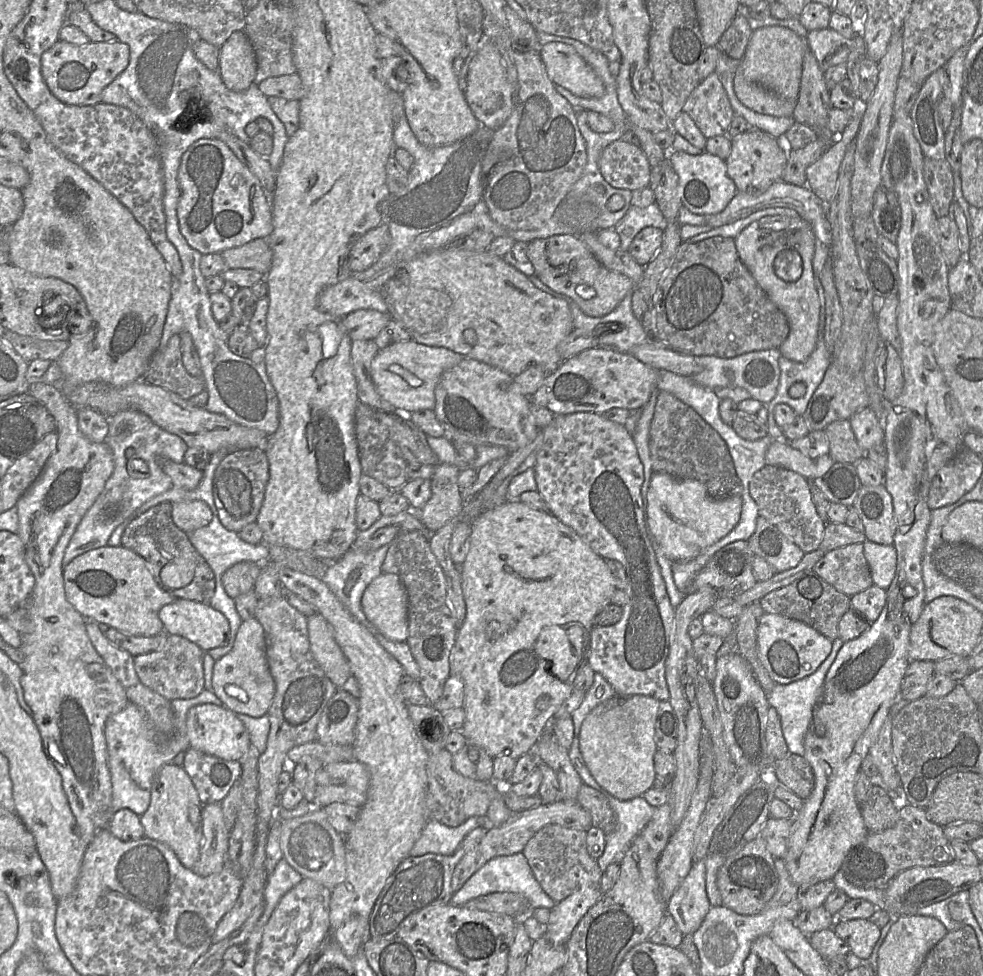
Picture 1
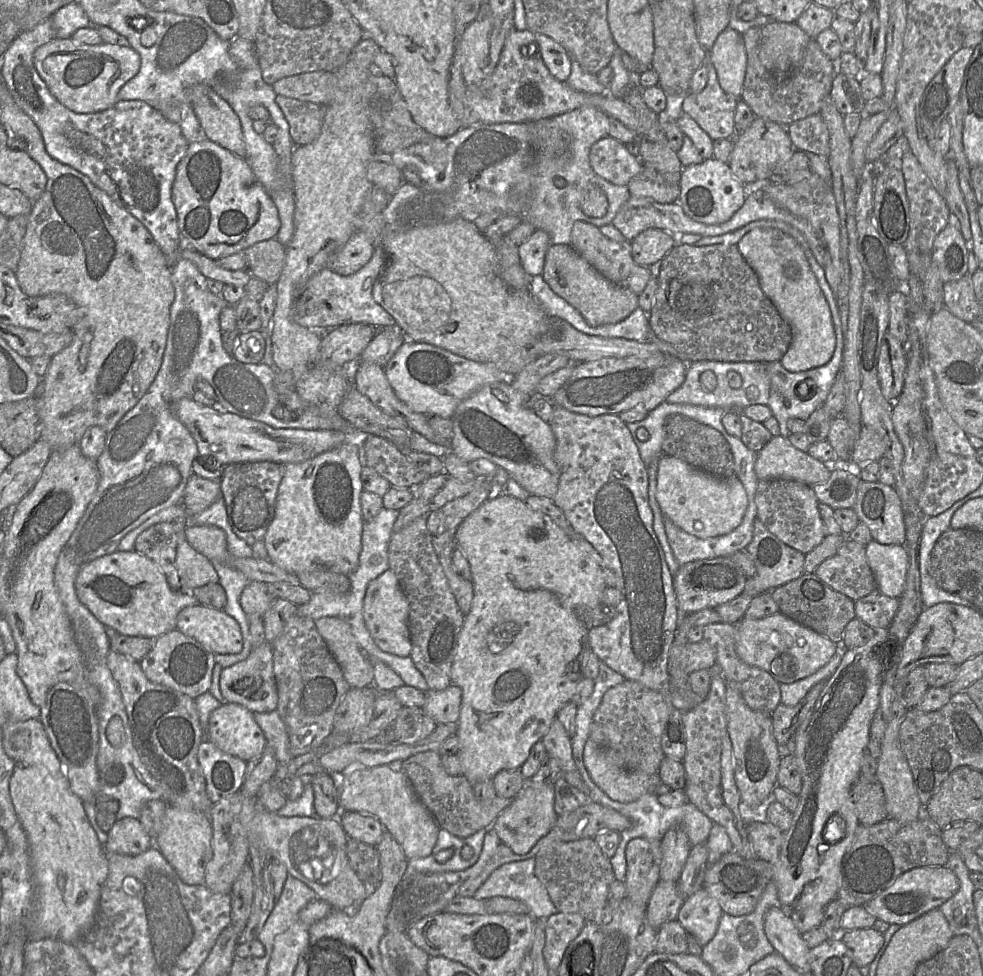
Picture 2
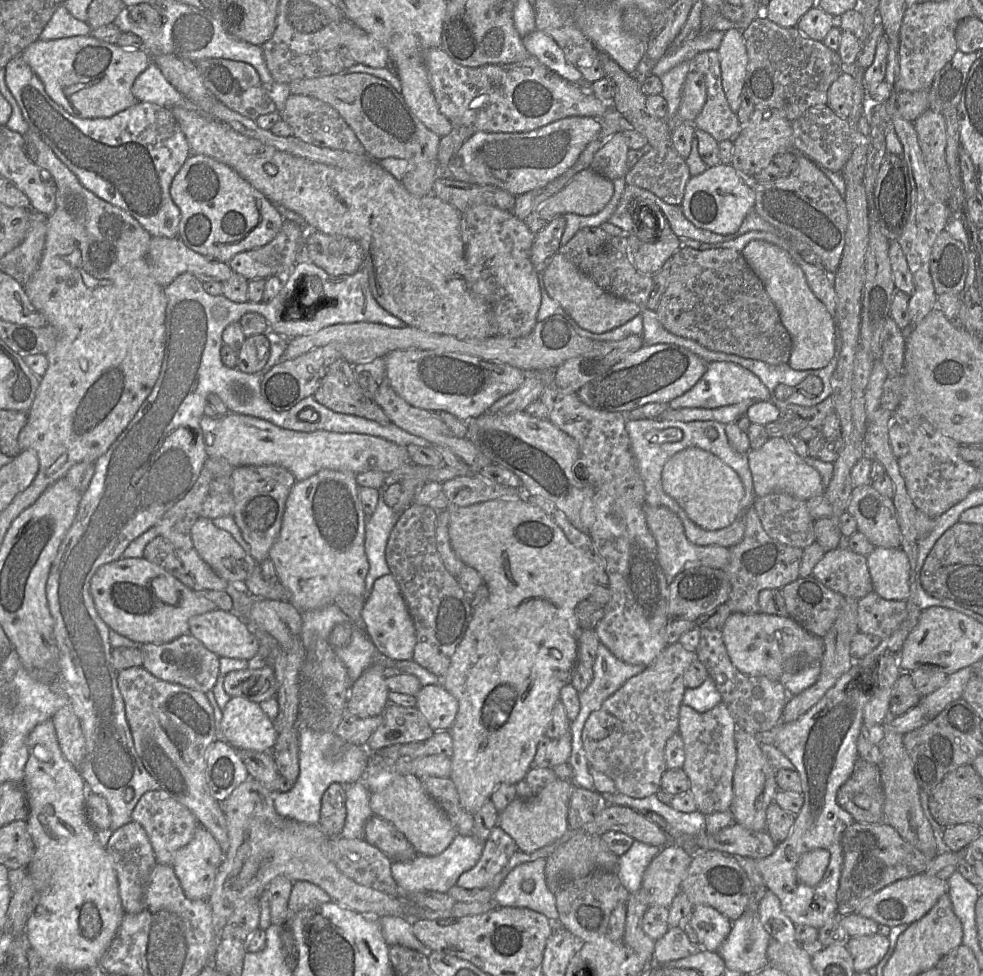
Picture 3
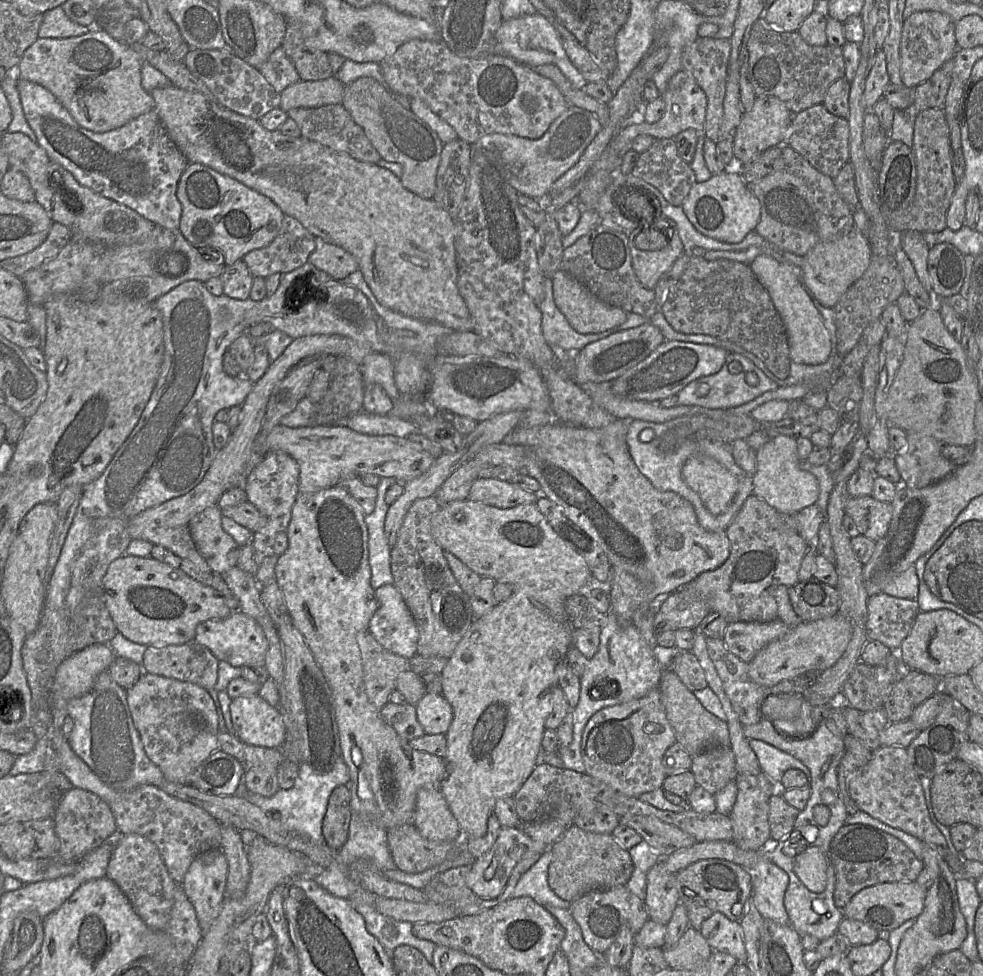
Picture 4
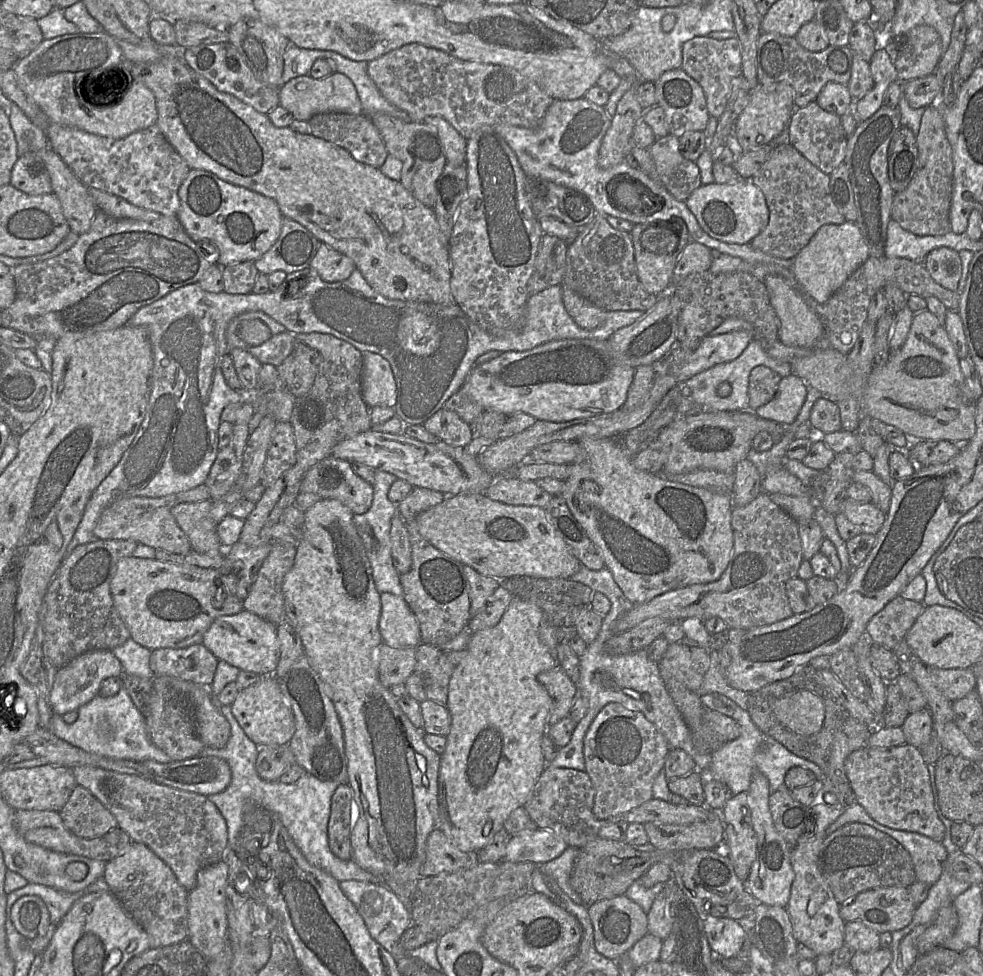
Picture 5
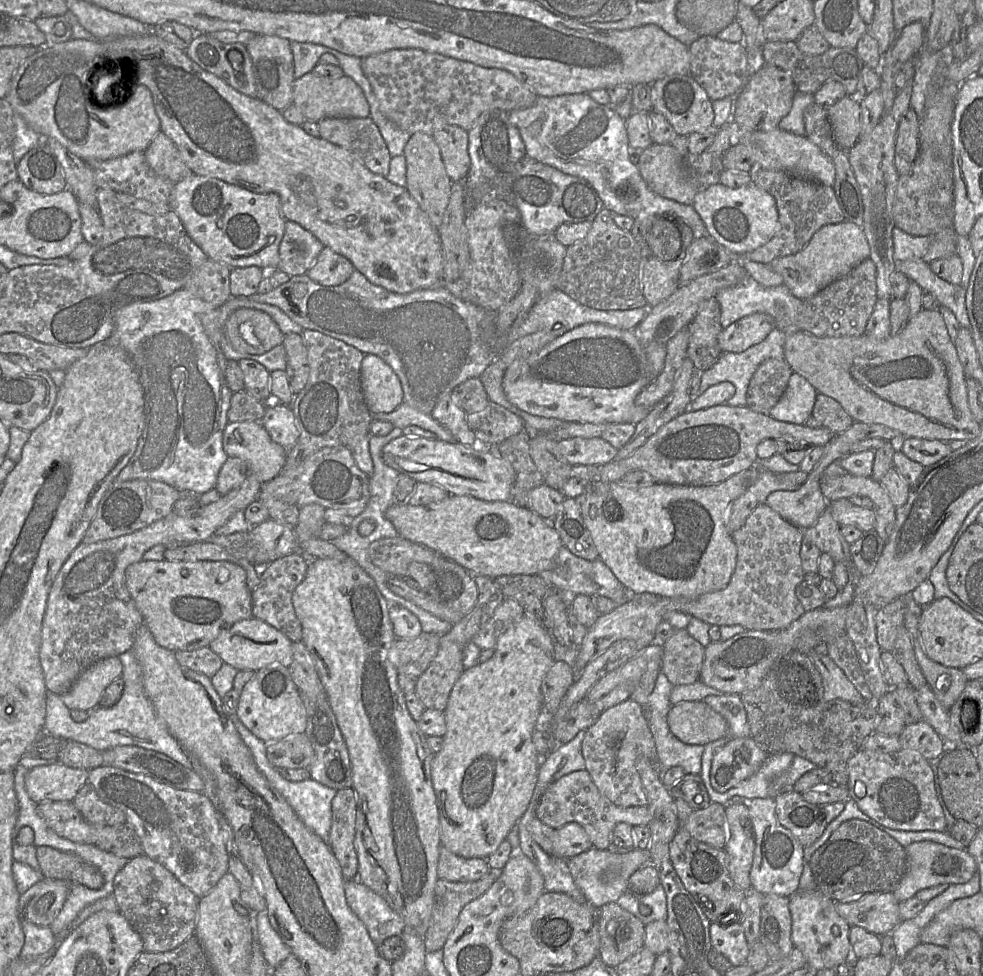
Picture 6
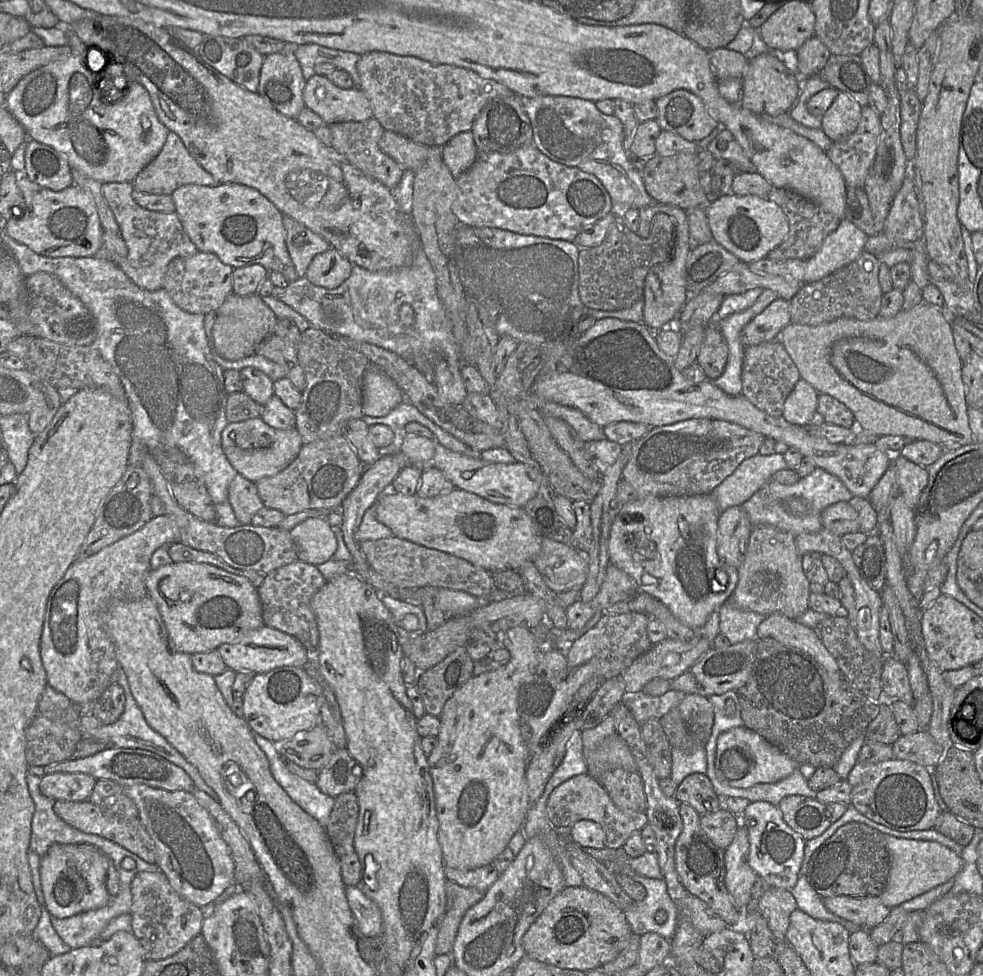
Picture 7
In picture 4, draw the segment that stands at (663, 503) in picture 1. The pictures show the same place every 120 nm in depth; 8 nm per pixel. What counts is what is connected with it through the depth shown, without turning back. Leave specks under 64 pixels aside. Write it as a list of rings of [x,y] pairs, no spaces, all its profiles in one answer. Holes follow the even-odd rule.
[[[703,454],[691,456],[681,474],[713,515],[723,513],[737,493],[737,479],[715,459]]]

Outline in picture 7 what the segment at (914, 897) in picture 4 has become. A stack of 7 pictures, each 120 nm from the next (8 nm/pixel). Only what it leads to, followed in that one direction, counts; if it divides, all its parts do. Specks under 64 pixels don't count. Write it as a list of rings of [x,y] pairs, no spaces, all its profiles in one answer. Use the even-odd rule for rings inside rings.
[[[841,895],[823,898],[823,903],[829,912],[867,930],[871,930],[883,922],[890,911],[890,908],[882,903],[879,896]]]

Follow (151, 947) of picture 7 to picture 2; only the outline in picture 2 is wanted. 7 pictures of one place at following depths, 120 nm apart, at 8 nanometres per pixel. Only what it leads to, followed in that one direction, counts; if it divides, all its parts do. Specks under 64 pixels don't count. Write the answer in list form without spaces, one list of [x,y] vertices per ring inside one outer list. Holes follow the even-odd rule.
[[[132,817],[116,820],[107,835],[104,847],[108,853],[135,856],[152,846],[152,840],[139,819]]]

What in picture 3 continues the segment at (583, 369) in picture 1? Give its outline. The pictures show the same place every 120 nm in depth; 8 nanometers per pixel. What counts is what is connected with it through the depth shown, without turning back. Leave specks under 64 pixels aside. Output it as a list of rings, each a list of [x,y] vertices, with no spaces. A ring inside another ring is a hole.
[[[675,344],[644,345],[612,366],[601,376],[583,385],[577,392],[578,398],[591,408],[621,412],[623,414],[649,403],[669,403],[690,390],[704,375],[707,363],[693,352]]]

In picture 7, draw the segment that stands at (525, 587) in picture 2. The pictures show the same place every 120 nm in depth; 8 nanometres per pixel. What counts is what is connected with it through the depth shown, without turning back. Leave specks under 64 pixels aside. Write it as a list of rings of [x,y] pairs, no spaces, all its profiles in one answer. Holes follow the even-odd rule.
[[[459,488],[432,498],[420,498],[416,494],[406,496],[388,490],[375,503],[375,511],[377,520],[389,527],[394,536],[465,559],[488,572],[503,569],[517,571],[523,563],[533,561],[541,549],[543,536],[524,508],[493,503]],[[524,626],[507,630],[503,635],[503,646],[510,653],[508,663],[473,675],[446,702],[439,717],[438,745],[428,756],[443,861],[445,866],[458,870],[491,865],[508,847],[514,834],[522,829],[530,809],[526,770],[531,754],[521,733],[518,696],[526,678],[536,674],[543,647],[535,631]]]

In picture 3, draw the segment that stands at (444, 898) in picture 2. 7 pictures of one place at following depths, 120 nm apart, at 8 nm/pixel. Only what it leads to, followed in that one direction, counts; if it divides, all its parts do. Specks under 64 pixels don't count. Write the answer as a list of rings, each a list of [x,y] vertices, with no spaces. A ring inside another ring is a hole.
[[[495,826],[484,843],[479,861],[470,870],[462,873],[457,886],[466,889],[486,887],[518,851],[515,841],[501,827]]]

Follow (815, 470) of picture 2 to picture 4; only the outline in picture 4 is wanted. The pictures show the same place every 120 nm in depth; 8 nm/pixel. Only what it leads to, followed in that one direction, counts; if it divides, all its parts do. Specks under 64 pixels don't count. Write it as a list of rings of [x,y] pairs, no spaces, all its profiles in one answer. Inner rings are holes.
[[[778,435],[769,439],[756,452],[756,469],[752,476],[752,495],[763,499],[767,504],[787,515],[794,515],[816,503],[819,486],[810,472],[800,467],[796,451],[796,438]]]

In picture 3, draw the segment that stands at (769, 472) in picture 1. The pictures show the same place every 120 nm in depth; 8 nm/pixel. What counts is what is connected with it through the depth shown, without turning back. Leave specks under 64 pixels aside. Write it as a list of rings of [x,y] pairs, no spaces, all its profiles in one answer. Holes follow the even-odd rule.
[[[773,493],[756,497],[753,506],[764,530],[773,539],[782,544],[802,549],[816,542],[814,533],[815,520],[809,514],[806,501],[787,493]]]

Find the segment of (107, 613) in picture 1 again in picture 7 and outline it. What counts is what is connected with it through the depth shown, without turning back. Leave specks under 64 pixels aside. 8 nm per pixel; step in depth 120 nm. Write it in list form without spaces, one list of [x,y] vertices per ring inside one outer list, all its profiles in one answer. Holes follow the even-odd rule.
[[[180,562],[180,563],[171,563],[167,565],[163,565],[159,568],[152,569],[149,572],[149,575],[146,579],[146,589],[147,595],[153,599],[155,602],[159,613],[163,619],[165,627],[167,629],[168,638],[172,646],[182,653],[188,653],[190,655],[202,652],[208,652],[212,650],[217,650],[217,648],[225,643],[233,643],[241,638],[243,638],[250,631],[256,630],[264,625],[263,617],[262,617],[262,606],[259,599],[259,595],[257,592],[257,588],[255,588],[248,578],[244,576],[242,573],[234,574],[213,566],[211,564],[206,563],[193,563],[193,562]]]

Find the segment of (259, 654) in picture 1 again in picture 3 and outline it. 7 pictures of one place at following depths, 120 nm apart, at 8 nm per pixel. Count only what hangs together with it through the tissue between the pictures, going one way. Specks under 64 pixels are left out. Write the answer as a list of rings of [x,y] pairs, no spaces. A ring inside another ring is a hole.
[[[271,665],[261,669],[232,671],[224,676],[223,688],[231,697],[241,697],[260,704],[277,693],[277,680]]]

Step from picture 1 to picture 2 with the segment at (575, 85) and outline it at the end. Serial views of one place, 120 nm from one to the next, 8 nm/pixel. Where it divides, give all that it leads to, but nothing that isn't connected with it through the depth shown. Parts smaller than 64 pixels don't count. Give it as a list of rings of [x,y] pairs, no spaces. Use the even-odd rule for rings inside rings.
[[[541,34],[535,35],[542,60],[550,74],[559,82],[567,82],[571,75],[571,56],[553,39]]]

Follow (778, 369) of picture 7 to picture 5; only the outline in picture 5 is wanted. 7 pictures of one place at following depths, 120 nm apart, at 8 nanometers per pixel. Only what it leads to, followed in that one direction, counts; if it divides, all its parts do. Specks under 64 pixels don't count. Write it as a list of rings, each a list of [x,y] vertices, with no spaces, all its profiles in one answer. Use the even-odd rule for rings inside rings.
[[[757,366],[749,375],[749,409],[755,411],[775,396],[782,377],[766,366]]]

